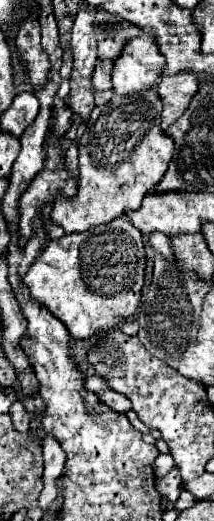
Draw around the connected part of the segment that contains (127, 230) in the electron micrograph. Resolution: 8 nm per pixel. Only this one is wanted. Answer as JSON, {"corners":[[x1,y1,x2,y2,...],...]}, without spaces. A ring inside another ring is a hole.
{"corners":[[127,215,105,223,103,227,93,227,83,233,63,235,59,241,49,241,41,251,35,263,23,277,23,283,29,287,31,299,49,309,59,321,65,323,73,339,89,339,99,331,115,329,123,319,139,313,141,289,145,279,145,249,139,229,131,225]]}

